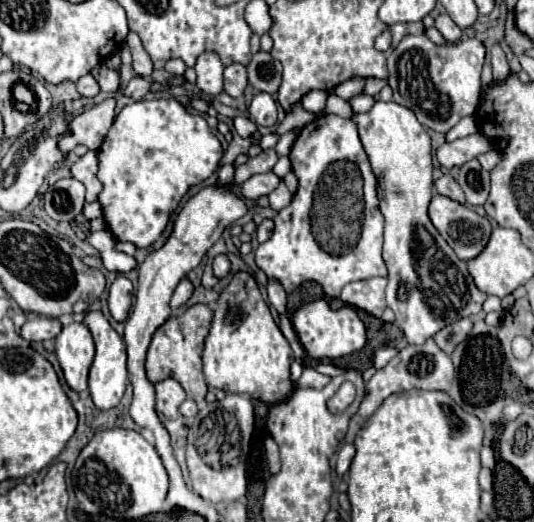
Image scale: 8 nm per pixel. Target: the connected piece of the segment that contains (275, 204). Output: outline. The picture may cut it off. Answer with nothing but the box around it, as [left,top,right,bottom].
[268,181,290,211]

